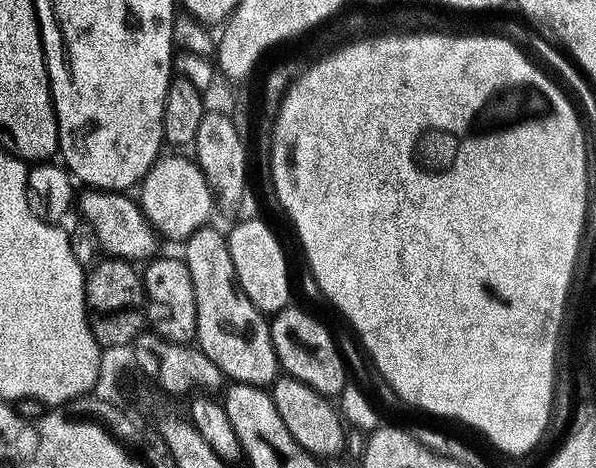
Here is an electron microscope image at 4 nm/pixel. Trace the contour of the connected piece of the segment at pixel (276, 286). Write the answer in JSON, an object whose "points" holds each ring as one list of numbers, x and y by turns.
{"points":[[246,219,228,231,232,265,236,265,236,277,244,293,267,317,278,315,291,306,290,299,290,263,286,260,286,251,274,231,262,219]]}

